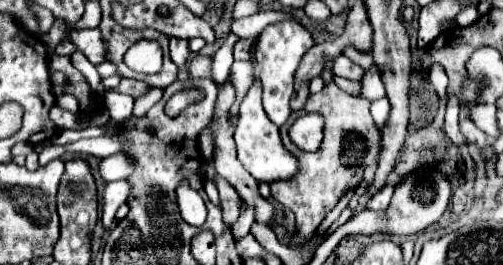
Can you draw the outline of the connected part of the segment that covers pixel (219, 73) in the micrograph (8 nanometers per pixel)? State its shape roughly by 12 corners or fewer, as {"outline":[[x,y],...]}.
{"outline":[[229,33],[213,55],[211,77],[219,85],[227,81],[233,63],[237,35]]}

